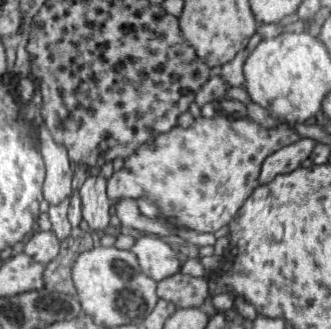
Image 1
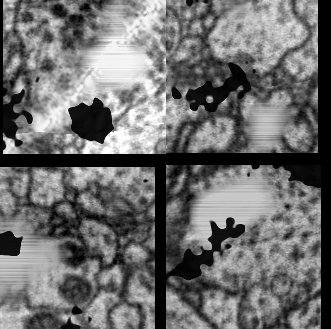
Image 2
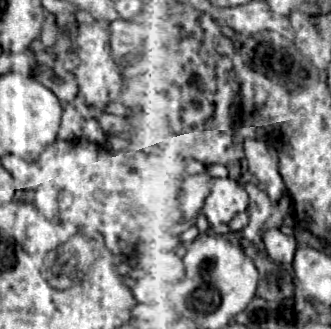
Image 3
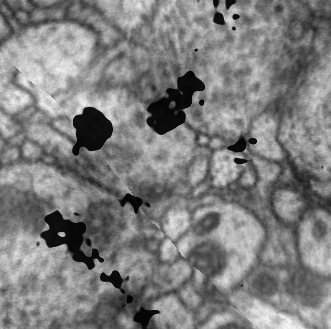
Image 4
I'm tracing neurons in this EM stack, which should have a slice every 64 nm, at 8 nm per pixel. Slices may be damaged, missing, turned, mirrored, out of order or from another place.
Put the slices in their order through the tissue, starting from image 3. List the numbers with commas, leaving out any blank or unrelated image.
3, 4, 1, 2

